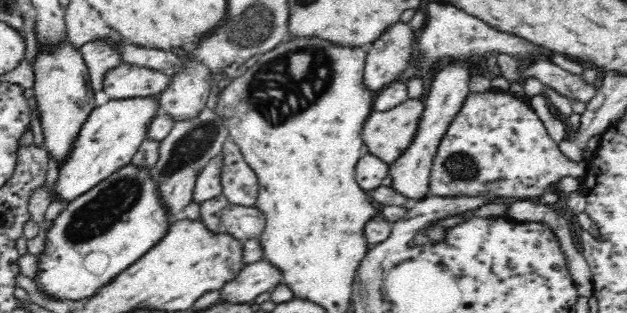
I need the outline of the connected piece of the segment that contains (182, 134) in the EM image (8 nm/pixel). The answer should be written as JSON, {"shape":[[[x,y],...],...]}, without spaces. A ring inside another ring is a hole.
{"shape":[[[203,109],[197,116],[192,119],[180,120],[173,125],[173,131],[160,142],[159,148],[159,161],[151,168],[151,176],[154,177],[155,183],[158,185],[160,197],[168,209],[168,214],[173,217],[175,213],[179,213],[185,205],[189,205],[193,199],[194,187],[196,184],[197,176],[207,167],[208,163],[219,156],[224,148],[224,143],[229,139],[227,126],[224,120],[220,117],[215,110]]]}

